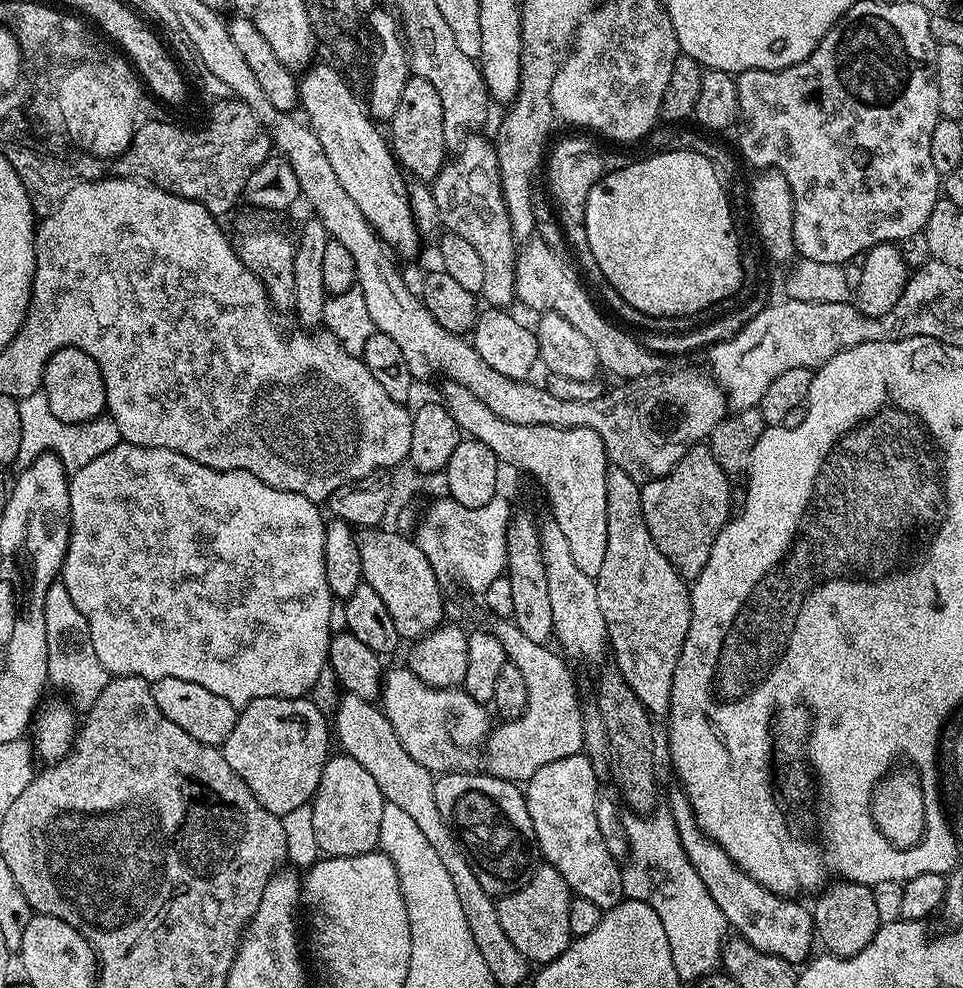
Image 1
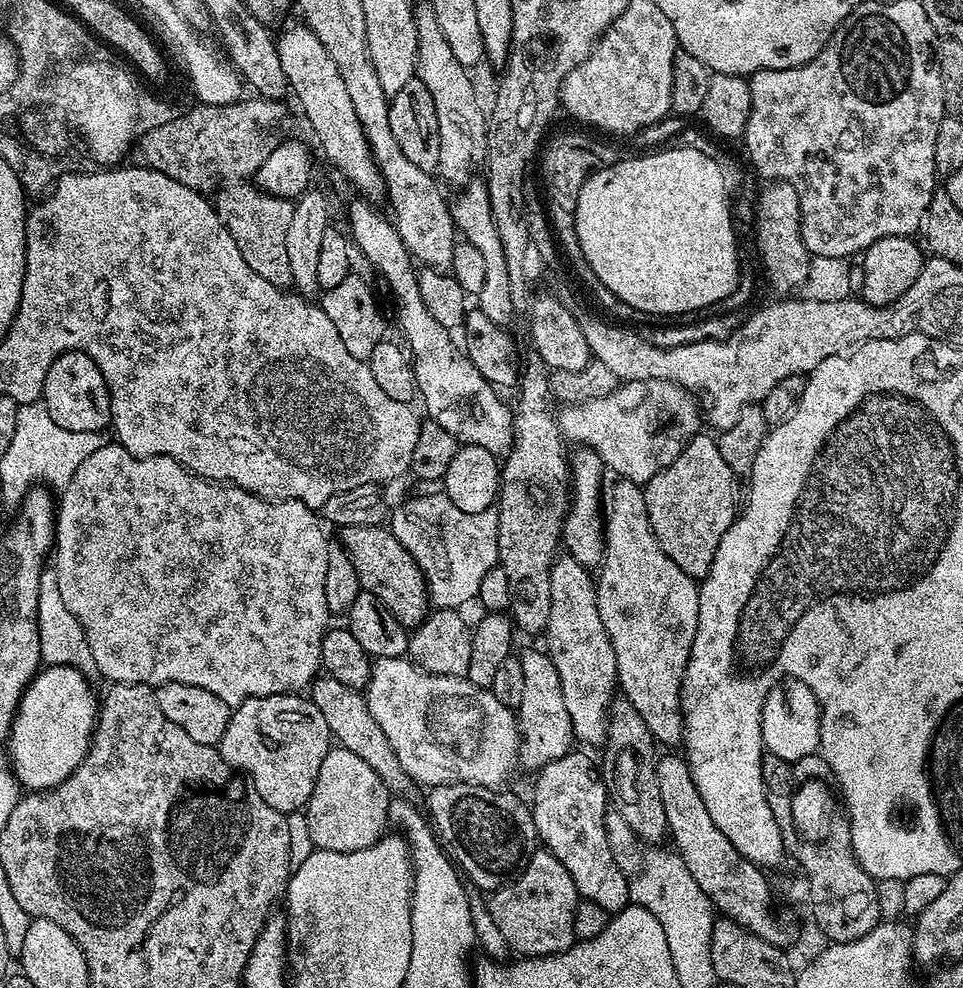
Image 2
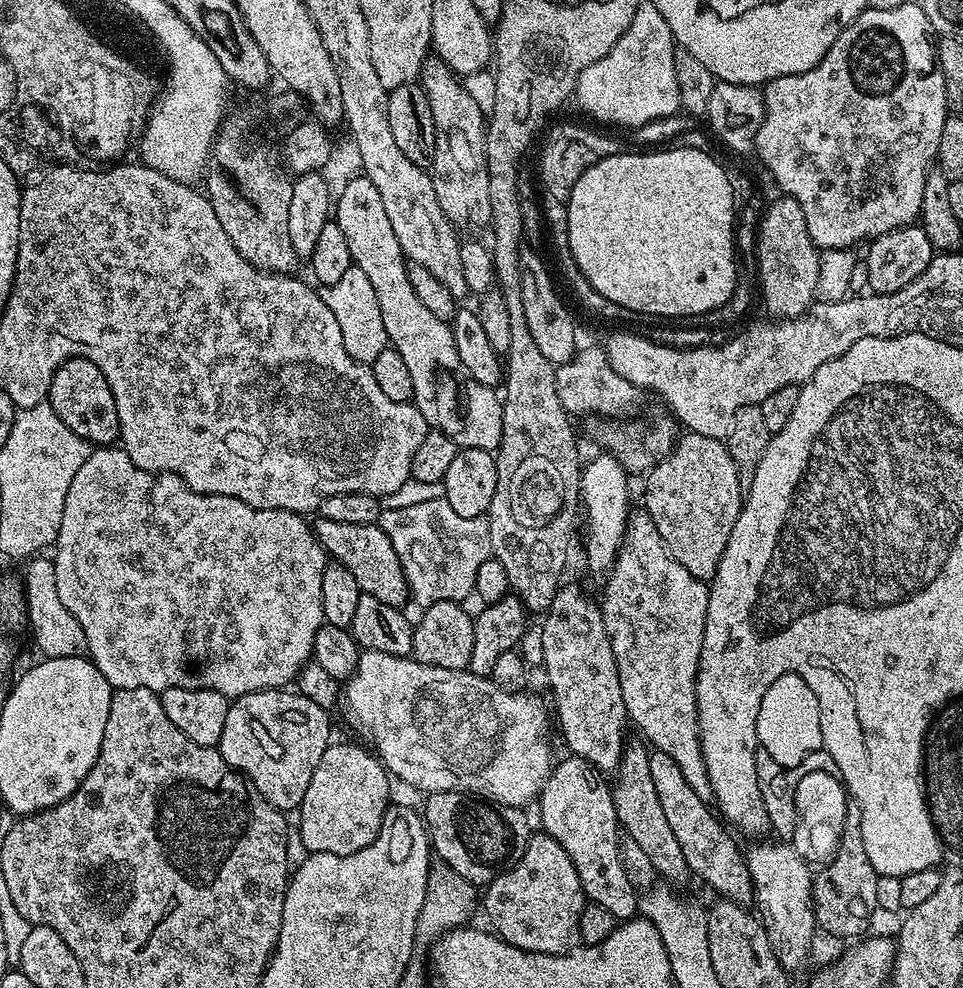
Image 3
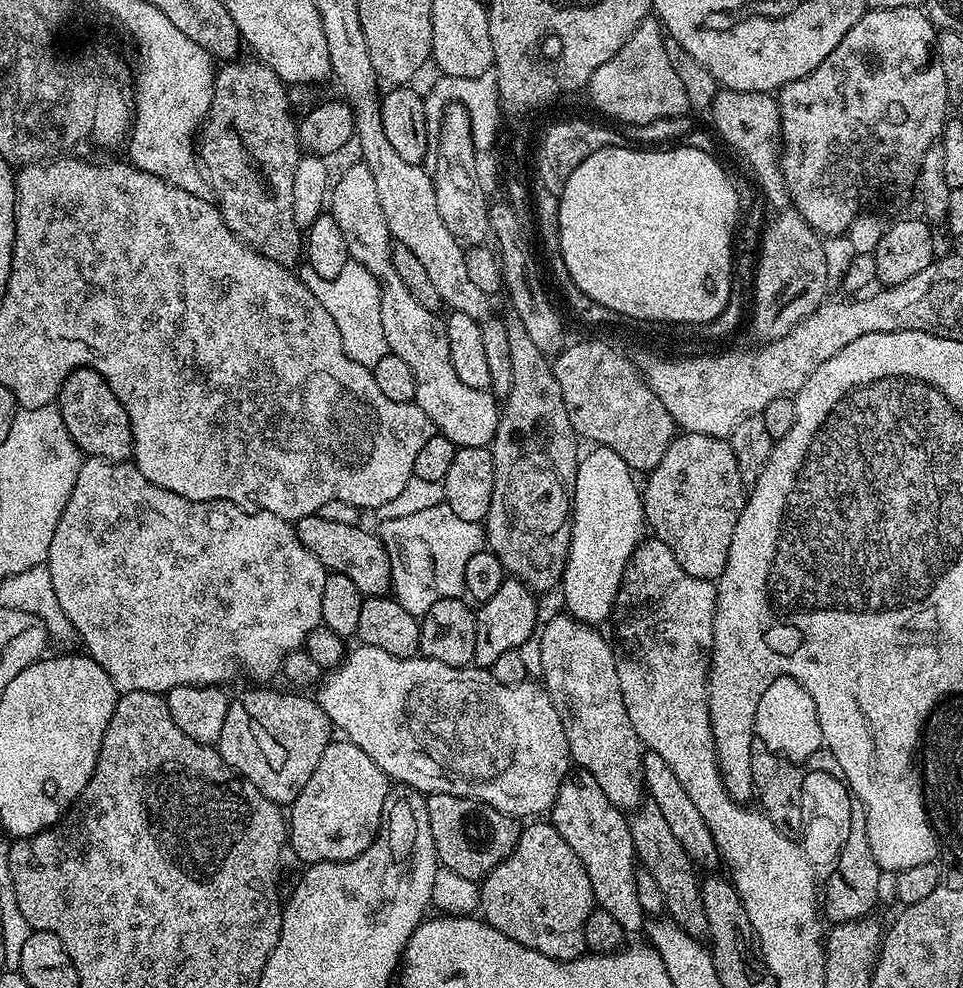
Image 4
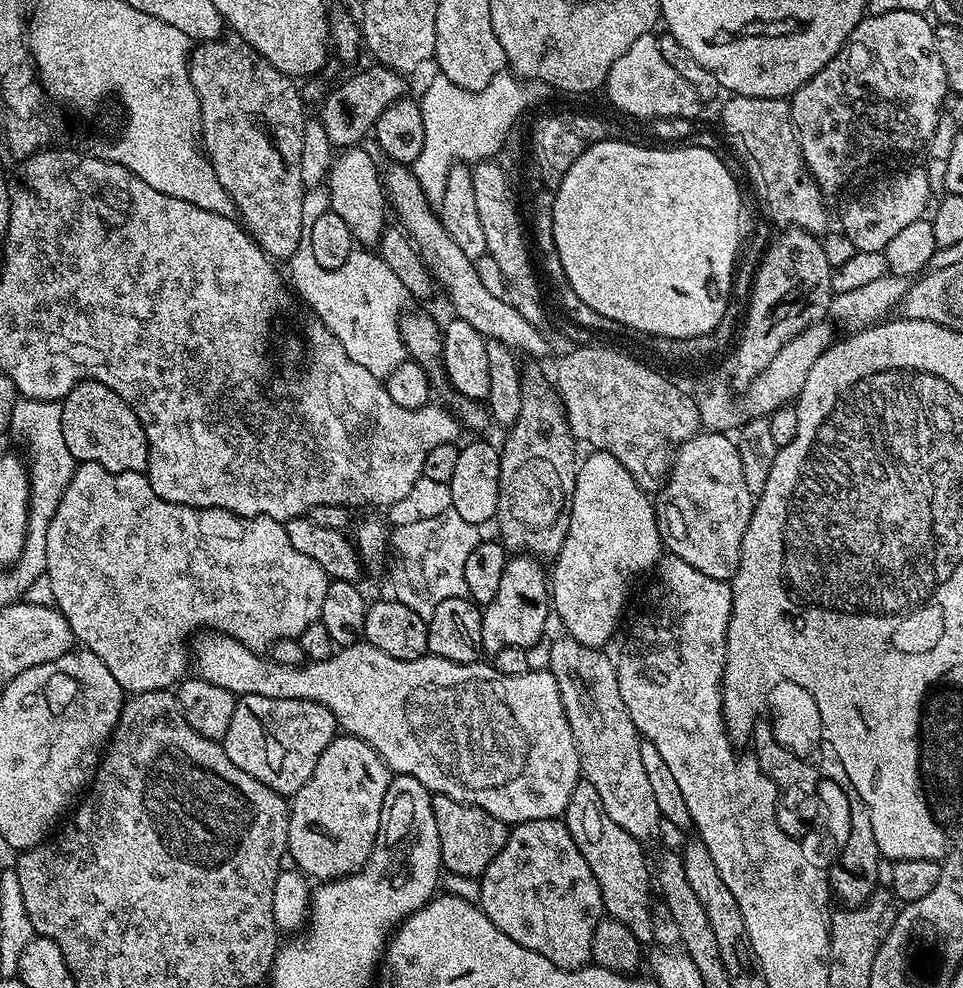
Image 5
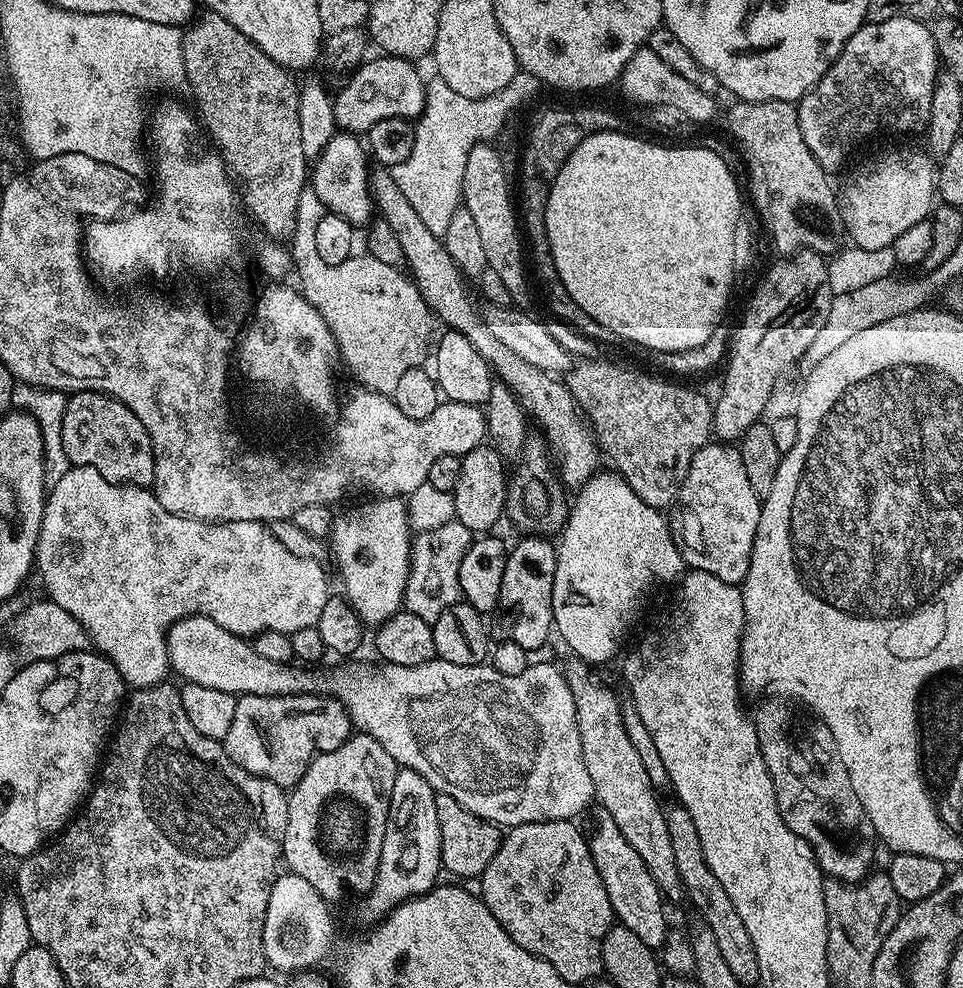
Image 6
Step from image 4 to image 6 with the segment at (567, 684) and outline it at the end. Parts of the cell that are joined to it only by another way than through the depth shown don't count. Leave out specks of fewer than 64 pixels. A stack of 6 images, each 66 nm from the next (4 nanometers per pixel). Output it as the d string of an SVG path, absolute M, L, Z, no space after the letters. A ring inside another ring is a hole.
M579 658L569 661L568 665L563 665L562 671L568 679L570 694L574 694L578 734L582 734L582 752L595 799L598 804L600 800L599 807L603 812L614 818L614 826L622 830L626 842L638 850L642 862L646 862L646 870L650 870L650 878L654 878L661 893L669 901L683 901L686 893L683 882L678 878L678 866L674 863L674 849L664 808L656 797L659 795L652 787L650 774L646 774L646 766L642 766L642 758L638 758L638 750L634 750L626 734L622 703L594 673L588 672L592 670L585 661Z

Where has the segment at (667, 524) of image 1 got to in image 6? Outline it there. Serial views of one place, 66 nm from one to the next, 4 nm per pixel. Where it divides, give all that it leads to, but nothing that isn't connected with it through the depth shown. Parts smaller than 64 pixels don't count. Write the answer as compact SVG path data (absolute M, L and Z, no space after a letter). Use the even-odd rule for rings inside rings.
M728 442L703 444L698 450L698 454L694 454L694 458L690 462L690 470L674 501L676 524L674 520L672 537L676 539L676 545L682 554L685 565L697 572L714 574L714 578L722 578L722 582L730 582L737 586L743 585L746 574L750 570L750 554L754 550L754 534L758 534L761 503L761 497L756 496L750 486L739 447Z

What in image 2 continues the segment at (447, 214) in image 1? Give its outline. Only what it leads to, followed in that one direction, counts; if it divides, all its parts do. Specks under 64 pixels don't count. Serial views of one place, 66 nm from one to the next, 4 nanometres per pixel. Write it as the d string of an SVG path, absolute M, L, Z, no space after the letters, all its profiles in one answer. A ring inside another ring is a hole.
M473 178L463 185L462 190L450 204L452 211L452 222L456 231L463 239L471 242L476 249L482 253L482 267L486 270L486 278L482 282L482 290L478 297L478 307L490 322L501 326L511 325L512 315L517 315L518 309L514 306L514 298L510 294L510 274L506 270L506 254L502 254L502 241L498 239L498 226L494 226L494 214L491 210L490 198L488 197L488 186L483 179Z

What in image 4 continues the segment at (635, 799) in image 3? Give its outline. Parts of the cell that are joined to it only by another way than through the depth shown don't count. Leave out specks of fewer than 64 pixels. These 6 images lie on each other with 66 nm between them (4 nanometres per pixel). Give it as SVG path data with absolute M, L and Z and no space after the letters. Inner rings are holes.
M651 802L641 803L640 807L631 813L628 829L639 865L650 872L662 890L662 898L665 900L664 912L682 930L686 930L686 934L697 938L707 937L706 906L702 906L700 880L698 875L696 876L697 865L692 863L686 850L682 850L682 842L674 838L666 818L662 818L662 810L658 810L658 806Z

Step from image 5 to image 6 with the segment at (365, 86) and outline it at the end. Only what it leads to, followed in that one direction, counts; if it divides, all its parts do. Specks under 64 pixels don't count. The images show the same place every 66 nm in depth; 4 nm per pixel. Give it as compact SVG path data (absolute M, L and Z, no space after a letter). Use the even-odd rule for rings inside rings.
M380 54L377 57L377 60L365 59L364 63L343 81L344 89L335 93L332 105L337 129L364 134L374 126L374 122L382 122L382 118L401 116L403 120L415 121L423 114L426 80L424 76L420 77L417 65L397 56Z

